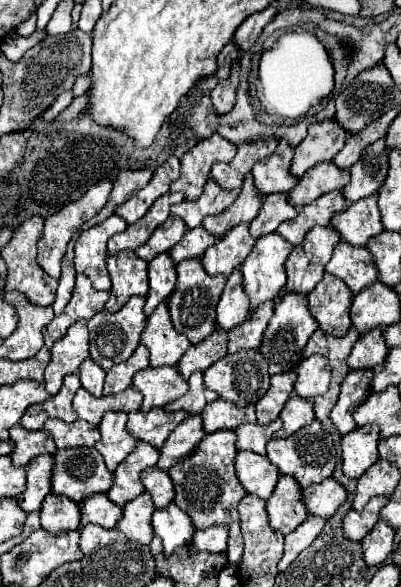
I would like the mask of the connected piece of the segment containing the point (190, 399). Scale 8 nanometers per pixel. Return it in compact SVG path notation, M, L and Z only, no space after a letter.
M194 372L194 374L190 376L188 384L190 384L188 392L186 392L182 398L170 402L170 404L166 406L166 410L170 410L170 412L186 410L186 412L190 412L190 414L200 414L206 404L210 404L212 400L218 398L216 392L212 392L212 390L208 390L208 388L204 386L204 374L202 374L202 372Z

